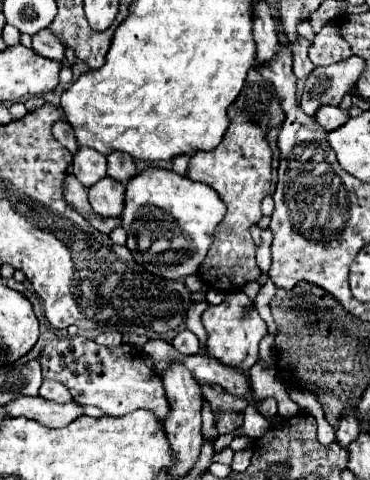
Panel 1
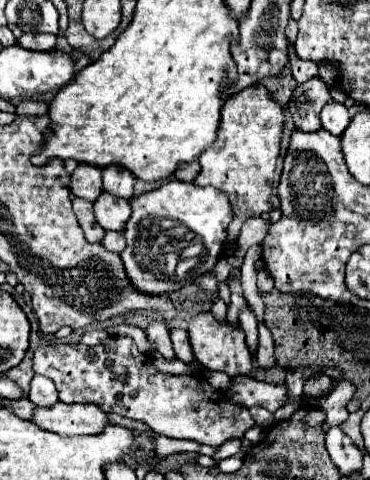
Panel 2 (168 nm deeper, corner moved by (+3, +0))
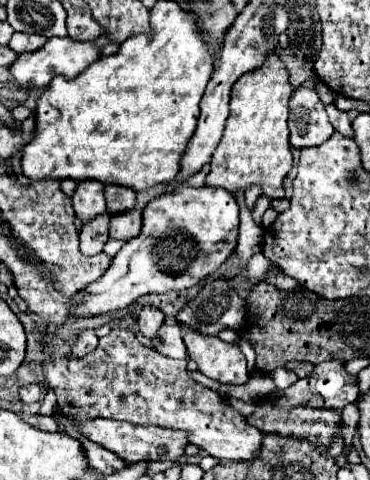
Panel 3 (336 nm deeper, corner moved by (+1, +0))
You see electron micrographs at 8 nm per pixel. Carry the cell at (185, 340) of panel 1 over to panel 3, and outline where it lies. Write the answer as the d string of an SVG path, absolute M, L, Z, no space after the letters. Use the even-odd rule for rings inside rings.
M165 323L159 329L157 337L153 339L153 349L173 359L187 359L187 349L177 323Z

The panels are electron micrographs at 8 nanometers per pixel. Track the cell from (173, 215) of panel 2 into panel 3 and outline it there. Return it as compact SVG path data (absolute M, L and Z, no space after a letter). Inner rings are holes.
M187 183L177 189L153 197L143 209L141 233L125 241L123 249L113 257L107 273L83 289L73 299L73 317L103 315L127 307L135 299L149 293L185 291L201 279L219 269L237 245L239 207L235 197L217 187L189 187Z

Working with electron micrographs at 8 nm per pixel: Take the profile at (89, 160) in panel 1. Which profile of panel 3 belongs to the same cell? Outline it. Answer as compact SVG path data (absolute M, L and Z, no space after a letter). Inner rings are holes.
M81 181L73 193L73 209L81 221L89 221L95 215L105 213L105 197L99 181Z

